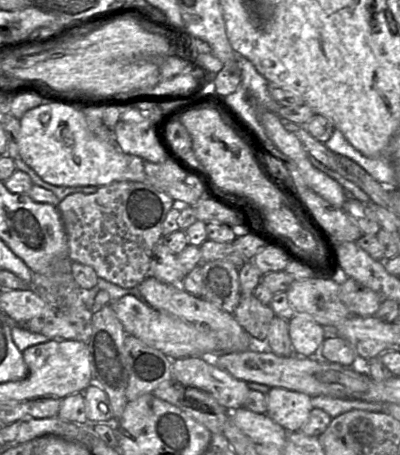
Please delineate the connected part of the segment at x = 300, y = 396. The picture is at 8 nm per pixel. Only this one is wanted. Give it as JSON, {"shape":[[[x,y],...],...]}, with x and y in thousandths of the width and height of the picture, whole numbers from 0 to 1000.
{"shape":[[[703,851],[675,853],[668,870],[668,910],[720,949],[748,947],[783,899],[778,870]]]}

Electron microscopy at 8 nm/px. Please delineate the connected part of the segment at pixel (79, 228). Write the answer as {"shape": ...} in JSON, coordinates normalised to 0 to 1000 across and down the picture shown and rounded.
{"shape":[[[298,398],[250,409],[238,424],[180,424],[148,444],[170,527],[170,563],[183,576],[228,585],[245,609],[308,633],[343,631],[375,604],[380,552],[403,530],[405,497],[423,462],[445,448],[378,402]]]}

